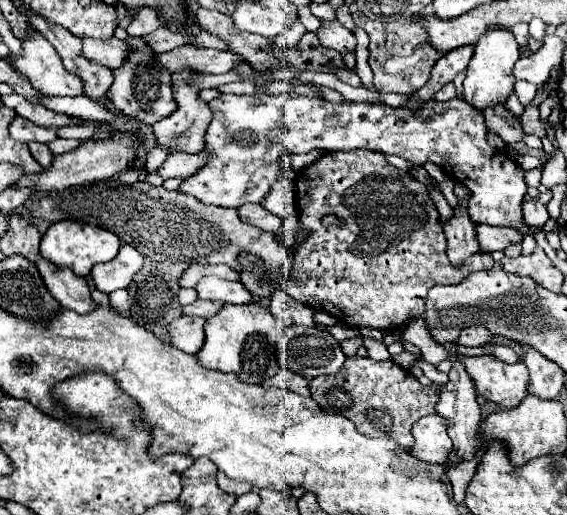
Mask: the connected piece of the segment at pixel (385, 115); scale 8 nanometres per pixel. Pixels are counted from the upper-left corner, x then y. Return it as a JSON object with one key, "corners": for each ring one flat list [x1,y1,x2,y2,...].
{"corners":[[220,94,208,106,214,112,204,136,208,162,178,188,204,204,240,208,248,202,262,202,280,176,290,180,296,176,292,170,284,172,280,168,282,152,370,148,402,156,418,166,430,160,442,170,454,172,454,178,470,191,468,214,476,224,512,226,524,234,530,230,520,224,520,206,526,194,524,170,488,144,484,114,460,98,428,102,418,114,382,104,332,104,298,94]]}

